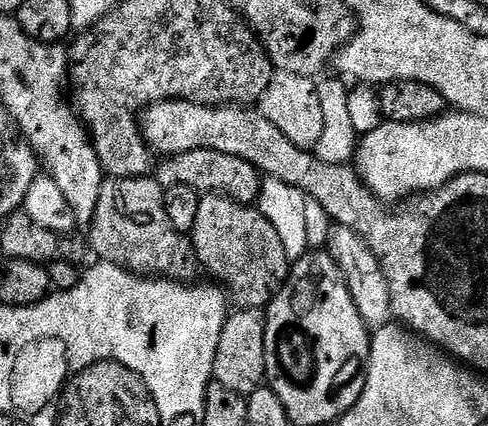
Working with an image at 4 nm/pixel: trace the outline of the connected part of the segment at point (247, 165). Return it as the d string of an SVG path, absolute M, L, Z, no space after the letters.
M191 150L185 154L168 156L162 161L153 178L164 190L170 188L192 188L198 194L226 196L235 204L254 205L260 197L261 176L248 160L237 158L233 154L225 154L217 150Z

